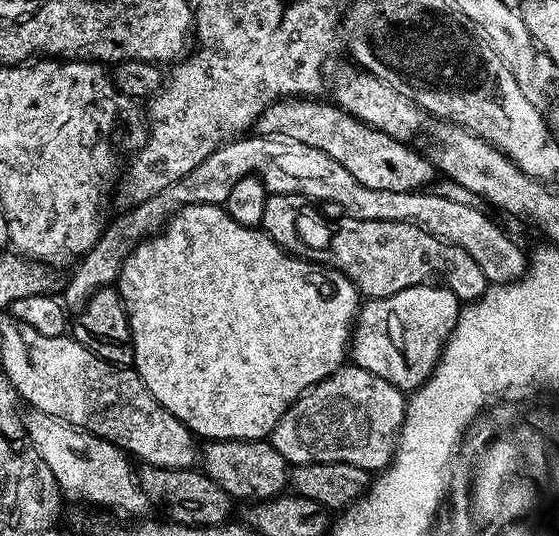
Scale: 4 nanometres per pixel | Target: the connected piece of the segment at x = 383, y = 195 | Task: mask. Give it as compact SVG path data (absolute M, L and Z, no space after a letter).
M249 134L222 144L207 158L203 158L203 162L199 162L199 166L195 166L191 174L176 180L174 184L167 186L167 190L159 190L155 198L147 198L147 202L124 209L117 214L121 216L115 217L110 224L108 221L102 227L101 237L95 242L95 246L91 246L91 250L76 261L77 269L65 288L65 296L63 295L66 309L80 309L98 288L116 285L117 273L129 253L173 213L188 204L224 205L235 182L248 176L258 176L269 194L295 194L305 196L311 202L326 200L329 204L341 204L344 215L354 220L416 224L424 232L430 232L431 235L446 240L448 244L467 250L467 254L471 254L471 258L479 262L479 270L483 270L490 285L509 284L525 273L527 252L485 210L463 206L463 202L451 202L451 198L443 198L435 190L371 190L371 186L363 186L363 182L357 181L351 170L339 166L339 162L335 162L331 154L323 154L323 150L315 146L303 146L303 142L276 136Z

